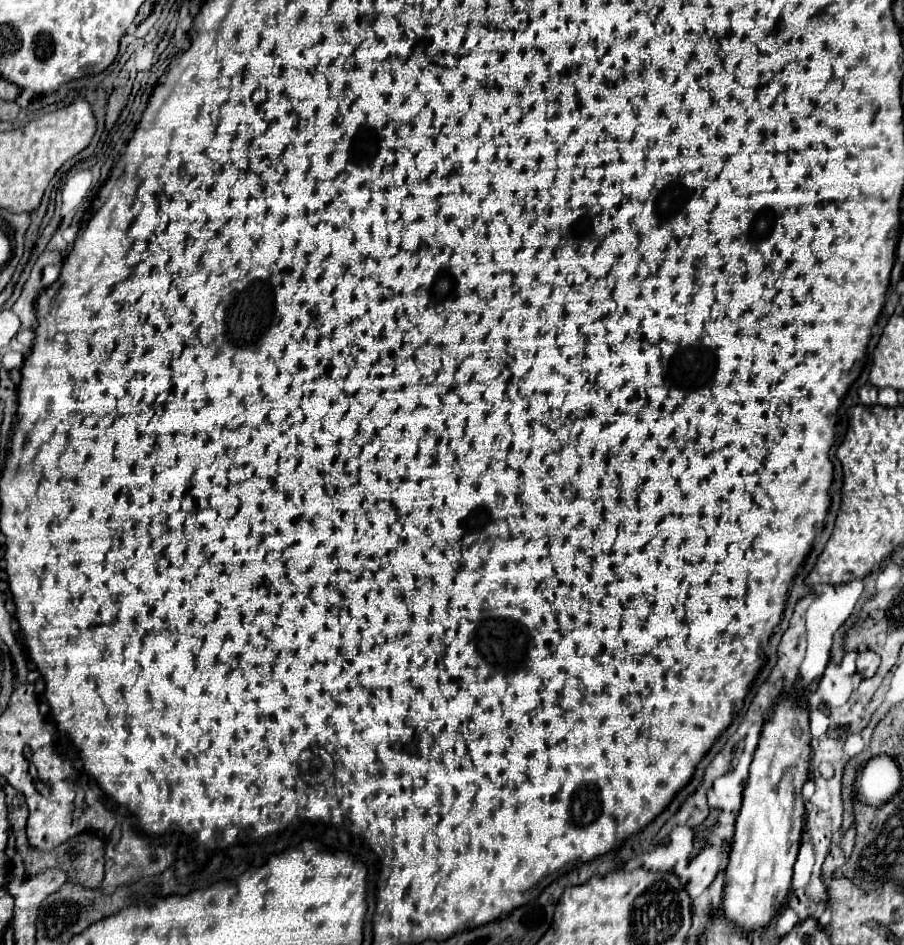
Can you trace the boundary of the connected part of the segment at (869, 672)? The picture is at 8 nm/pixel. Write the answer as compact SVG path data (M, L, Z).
M863 651L863 653L859 653L857 655L857 673L861 675L861 677L873 677L875 675L875 671L877 671L877 667L879 667L879 657L877 657L877 653L873 653L873 651Z

